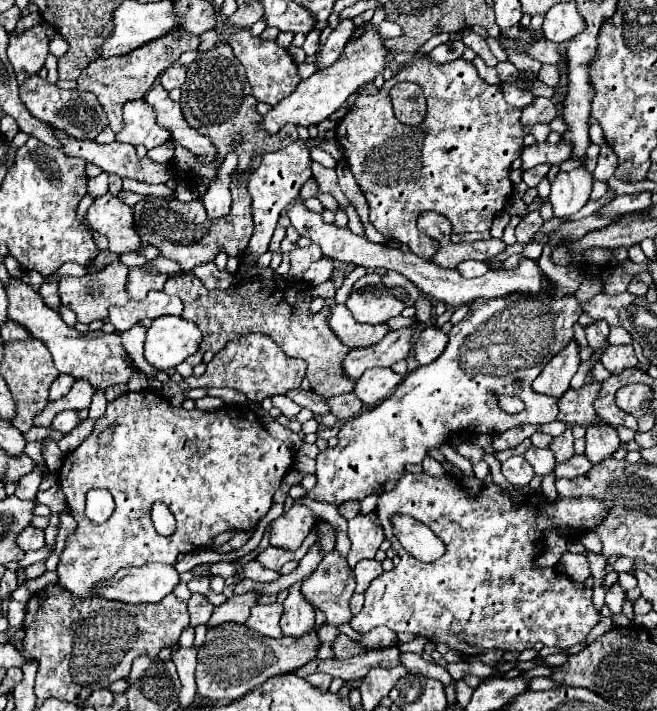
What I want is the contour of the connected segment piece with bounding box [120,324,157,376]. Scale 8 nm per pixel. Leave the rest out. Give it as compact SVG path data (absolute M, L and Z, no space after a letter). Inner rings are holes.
M136 324L132 329L122 332L120 337L124 349L126 349L127 353L131 356L136 366L144 374L155 376L157 370L146 361L143 355L146 330L144 326Z

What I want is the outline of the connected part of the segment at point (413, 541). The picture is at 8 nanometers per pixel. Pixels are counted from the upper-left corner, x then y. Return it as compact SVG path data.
M410 515L392 517L392 527L402 547L418 561L432 563L446 553L446 545L434 535L434 531L430 531L424 523L416 521Z

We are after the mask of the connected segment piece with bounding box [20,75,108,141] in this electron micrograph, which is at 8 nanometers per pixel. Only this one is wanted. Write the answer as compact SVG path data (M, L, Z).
M40 75L28 79L28 83L20 85L20 99L36 119L48 123L56 131L64 131L66 135L70 135L78 141L96 139L98 133L108 127L108 117L106 117L104 109L100 107L96 95L92 95L88 91L64 91L58 85L52 85L46 79L42 79Z

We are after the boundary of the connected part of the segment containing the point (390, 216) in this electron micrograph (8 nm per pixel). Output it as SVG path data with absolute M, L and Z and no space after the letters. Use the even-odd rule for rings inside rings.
M416 53L412 61L390 81L382 85L376 95L358 95L346 117L338 123L336 135L344 151L348 169L352 171L358 187L362 189L368 207L370 223L386 237L406 243L412 253L424 259L432 259L438 249L438 241L422 235L416 227L416 219L424 211L438 211L452 223L452 241L478 241L490 239L492 219L504 209L510 193L510 167L524 149L524 129L520 123L522 111L504 101L502 85L488 85L478 77L476 67L470 61L456 59L450 63L434 63L426 53ZM398 81L414 81L422 87L428 103L428 113L422 125L406 127L392 111L390 87Z

